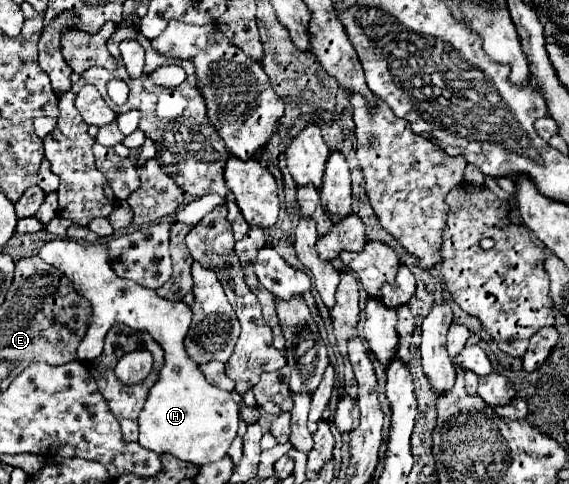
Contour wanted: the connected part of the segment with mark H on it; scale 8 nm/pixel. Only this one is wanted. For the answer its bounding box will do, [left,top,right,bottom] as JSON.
[39,239,239,465]

